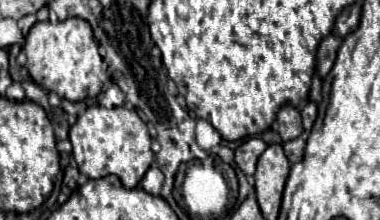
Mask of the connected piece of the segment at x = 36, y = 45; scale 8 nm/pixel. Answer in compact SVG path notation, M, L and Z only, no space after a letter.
M68 18L64 22L36 22L26 40L26 70L30 78L44 90L56 92L60 98L70 102L94 98L100 94L106 74L102 72L102 56L98 54L98 42L94 40L92 28L82 18Z

